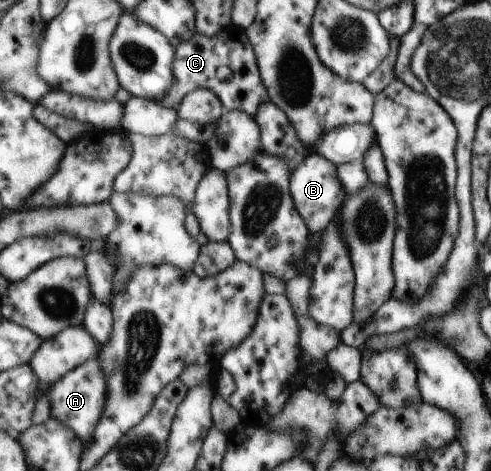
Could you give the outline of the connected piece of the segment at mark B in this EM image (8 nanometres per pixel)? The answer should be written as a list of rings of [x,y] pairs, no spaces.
[[[309,153],[306,159],[292,171],[289,187],[294,209],[300,213],[311,233],[324,232],[334,221],[347,197],[338,179],[337,166],[314,153]]]

